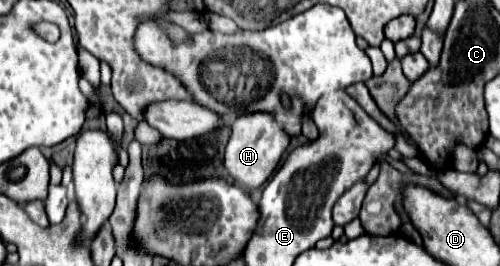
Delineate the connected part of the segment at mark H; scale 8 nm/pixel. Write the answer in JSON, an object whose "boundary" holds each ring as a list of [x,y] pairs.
{"boundary":[[[266,112],[242,114],[232,124],[232,136],[226,146],[224,166],[228,174],[236,180],[236,186],[246,190],[248,194],[254,194],[274,172],[288,144],[290,144],[288,132],[284,132],[284,126],[276,120],[274,114],[266,114]]]}

